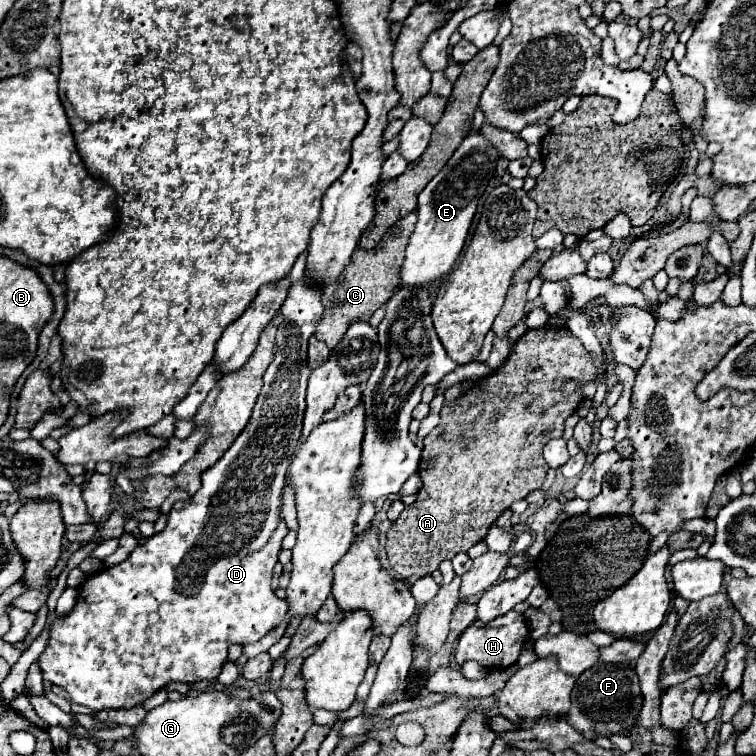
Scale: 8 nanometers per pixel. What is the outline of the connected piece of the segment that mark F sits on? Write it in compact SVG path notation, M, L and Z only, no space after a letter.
M596 663L576 679L568 723L582 733L594 733L594 735L624 733L624 729L636 725L640 709L642 709L642 691L638 687L638 675L634 673L632 663L628 665Z

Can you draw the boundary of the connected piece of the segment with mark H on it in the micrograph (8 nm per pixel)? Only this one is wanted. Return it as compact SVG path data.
M508 611L508 615L496 617L490 625L478 625L478 621L468 625L458 639L454 657L456 657L458 665L464 665L466 661L476 661L490 671L492 669L506 669L516 663L526 639L528 639L528 625L526 625L522 613Z

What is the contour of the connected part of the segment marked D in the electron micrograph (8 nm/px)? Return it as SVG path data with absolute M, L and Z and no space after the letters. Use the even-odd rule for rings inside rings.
M300 279L298 283L294 283L288 291L288 297L280 309L282 313L282 323L278 327L276 333L276 353L274 353L274 361L270 363L270 367L264 373L264 387L258 395L258 401L254 405L252 417L248 421L248 425L244 427L244 431L238 435L238 439L232 443L232 447L220 457L220 461L216 465L212 465L208 471L202 473L202 487L198 493L194 493L190 497L190 501L176 501L172 505L172 511L168 513L168 525L164 527L164 531L152 535L150 539L146 539L146 543L136 545L136 549L130 553L130 557L114 567L104 567L94 575L88 575L86 581L78 587L78 601L72 607L72 611L68 615L58 615L50 625L50 637L48 637L48 645L42 651L42 655L38 657L38 665L42 669L42 677L44 681L62 687L70 699L78 705L90 707L90 709L130 709L138 703L144 703L150 695L154 695L156 691L160 691L162 687L166 687L172 681L182 681L182 683L196 683L202 679L214 679L218 677L226 655L228 655L228 647L234 643L246 645L252 641L262 639L266 633L270 633L286 615L288 607L284 599L278 599L270 587L272 583L272 569L278 563L278 553L280 553L280 543L284 539L284 535L288 533L288 527L284 525L284 521L280 519L280 491L284 487L284 479L286 479L286 469L292 461L292 457L296 455L296 449L300 445L300 429L302 429L302 417L304 417L304 397L306 397L306 381L310 375L310 367L308 367L308 339L314 335L314 329L322 317L322 303L320 303L320 291L308 287L308 283L304 283L304 279ZM270 523L278 523L278 527L272 531Z

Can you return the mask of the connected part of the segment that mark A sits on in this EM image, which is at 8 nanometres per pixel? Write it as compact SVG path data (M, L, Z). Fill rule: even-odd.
M534 329L526 331L512 349L508 361L482 381L476 381L462 397L452 405L444 405L440 423L424 437L422 459L418 475L422 487L418 499L404 507L400 517L392 523L386 533L386 555L390 567L406 579L408 585L420 577L430 575L446 559L452 559L460 551L468 551L472 545L482 541L492 523L518 499L524 499L534 489L540 489L548 471L548 463L542 457L544 443L562 437L564 421L572 415L582 395L562 395L562 383L572 377L576 381L590 381L596 377L596 369L590 361L584 345L566 329Z

